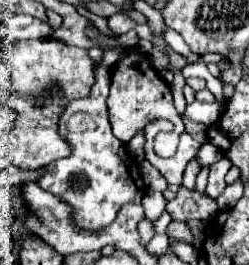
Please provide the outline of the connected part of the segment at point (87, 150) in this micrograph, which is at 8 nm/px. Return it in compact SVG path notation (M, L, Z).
M123 48L107 50L103 54L103 60L95 64L95 84L91 86L89 96L75 98L73 102L69 102L69 108L61 112L59 134L69 144L71 154L45 166L43 176L35 180L43 190L69 204L71 222L77 228L89 232L103 230L113 222L123 204L141 204L145 196L145 184L139 176L137 164L131 160L127 146L121 144L119 138L115 138L107 120L105 100L111 86L111 66L119 56L123 56Z

